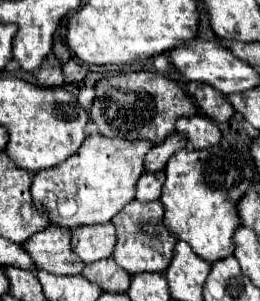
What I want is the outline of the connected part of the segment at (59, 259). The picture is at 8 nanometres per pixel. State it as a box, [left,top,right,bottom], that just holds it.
[21,227,83,275]

